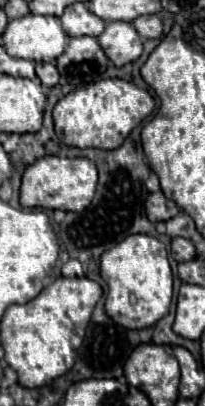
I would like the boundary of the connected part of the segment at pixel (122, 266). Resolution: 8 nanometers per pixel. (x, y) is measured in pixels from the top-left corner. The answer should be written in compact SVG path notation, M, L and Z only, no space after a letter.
M131 234L123 242L115 244L101 256L101 278L107 282L109 294L105 298L105 312L109 314L111 320L117 324L123 324L125 328L149 328L169 312L171 296L173 296L173 276L171 276L171 266L167 260L167 250L165 244L159 242L153 236L147 234Z

